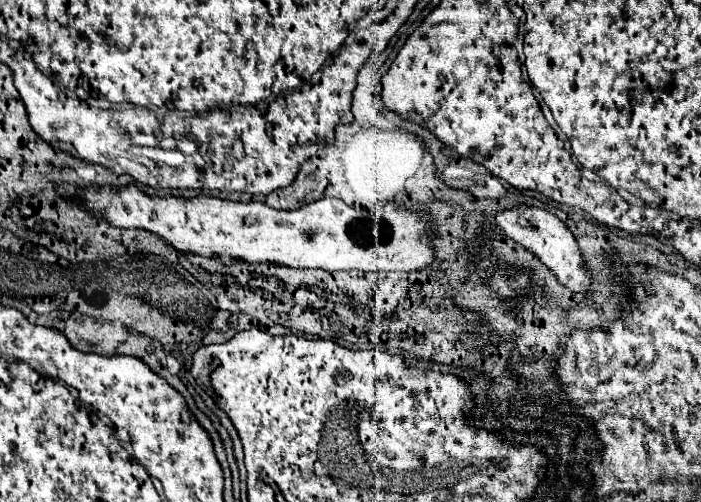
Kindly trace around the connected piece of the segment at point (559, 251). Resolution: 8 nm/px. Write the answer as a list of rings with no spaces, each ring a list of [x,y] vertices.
[[[514,205],[512,209],[500,209],[496,213],[496,225],[504,231],[506,237],[514,239],[528,251],[532,251],[556,277],[562,285],[572,291],[586,293],[590,287],[590,273],[582,267],[582,255],[578,251],[578,243],[574,235],[566,229],[566,225],[552,215],[550,211],[534,205]]]

